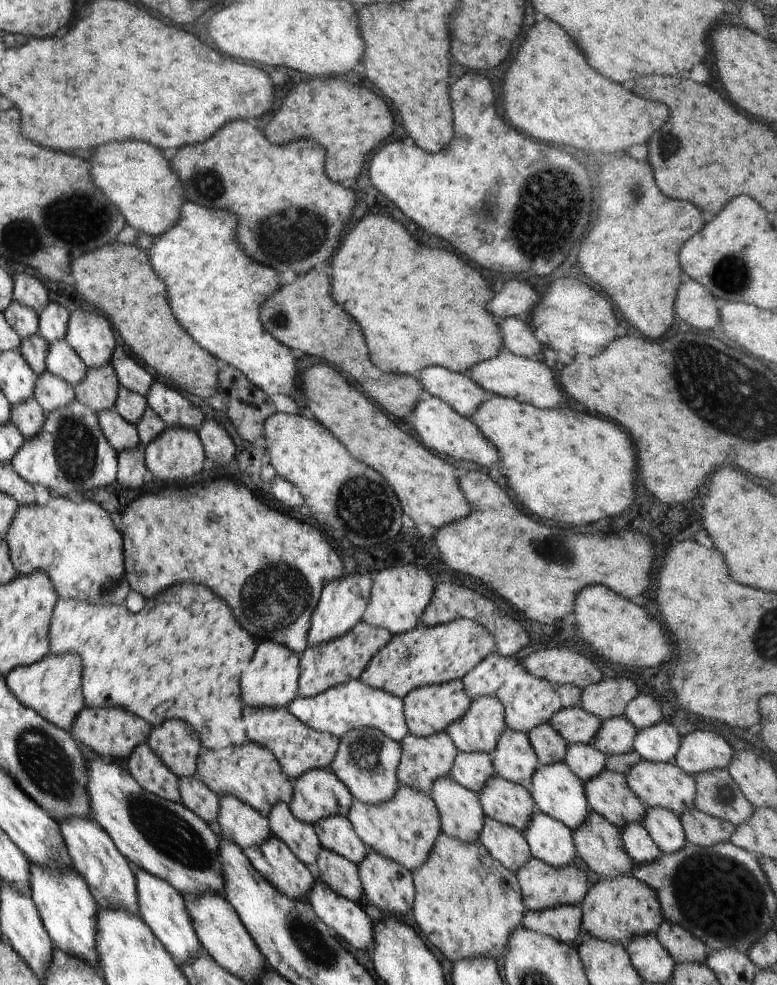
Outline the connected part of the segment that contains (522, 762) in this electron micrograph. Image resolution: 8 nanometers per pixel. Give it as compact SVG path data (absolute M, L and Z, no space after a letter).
M506 728L491 753L495 774L514 784L529 787L540 764L529 741L529 736Z

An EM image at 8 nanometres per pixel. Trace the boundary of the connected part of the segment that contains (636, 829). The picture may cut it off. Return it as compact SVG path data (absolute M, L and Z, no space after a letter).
M640 822L626 824L621 831L626 852L635 864L650 864L661 856L658 845Z

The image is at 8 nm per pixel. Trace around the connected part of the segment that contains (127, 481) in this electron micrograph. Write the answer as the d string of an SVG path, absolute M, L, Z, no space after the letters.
M136 446L134 450L124 450L118 456L118 476L117 480L124 488L142 489L145 481L149 477L146 460L144 460L145 447Z

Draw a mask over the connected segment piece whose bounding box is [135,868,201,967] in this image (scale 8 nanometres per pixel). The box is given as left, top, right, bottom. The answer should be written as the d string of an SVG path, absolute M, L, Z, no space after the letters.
M136 868L139 885L139 913L143 921L151 927L154 936L164 945L166 952L172 956L172 960L180 967L188 964L198 950L201 948L198 942L196 931L192 928L192 920L186 912L183 895L180 894L173 886L170 886L166 880L152 876L150 872L142 868Z

